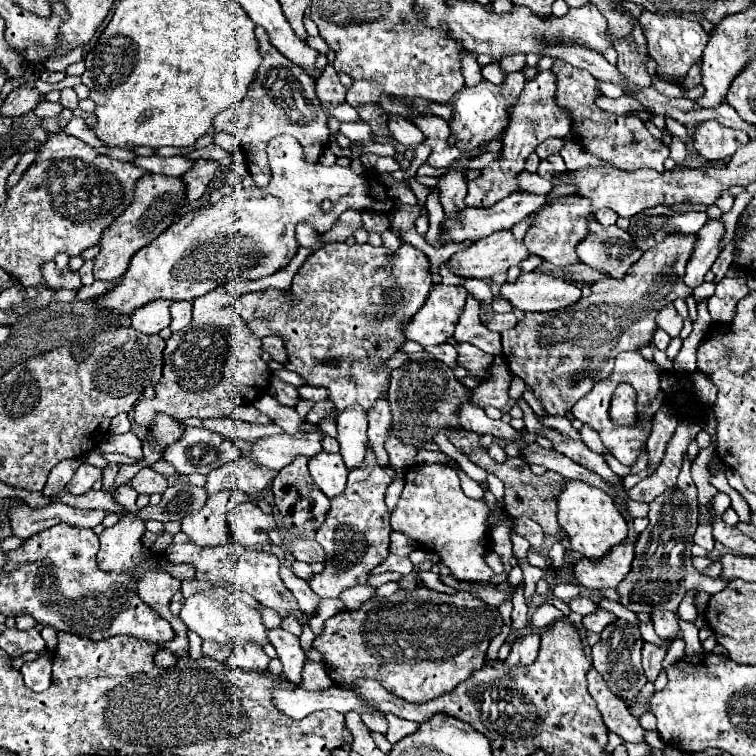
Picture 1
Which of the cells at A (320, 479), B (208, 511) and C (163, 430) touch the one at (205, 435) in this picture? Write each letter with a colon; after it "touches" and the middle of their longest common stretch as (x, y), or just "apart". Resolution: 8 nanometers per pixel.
A: apart
B: apart
C: touches (176, 441)

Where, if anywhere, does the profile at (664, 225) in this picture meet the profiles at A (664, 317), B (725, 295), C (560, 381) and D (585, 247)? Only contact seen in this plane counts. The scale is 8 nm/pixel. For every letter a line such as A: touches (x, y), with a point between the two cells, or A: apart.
A: apart
B: apart
C: touches (667, 235)
D: touches (634, 241)

